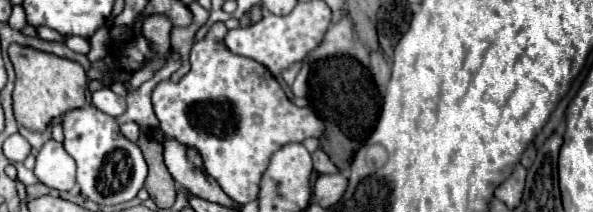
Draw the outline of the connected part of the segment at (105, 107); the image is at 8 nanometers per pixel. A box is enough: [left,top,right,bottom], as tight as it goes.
[90,88,126,118]

